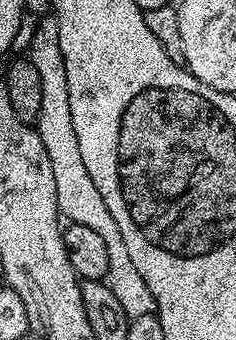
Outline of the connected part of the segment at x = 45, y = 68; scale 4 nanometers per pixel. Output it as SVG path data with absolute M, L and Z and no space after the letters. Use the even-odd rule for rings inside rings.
M46 18L35 26L34 33L30 36L28 58L32 66L36 66L36 74L40 74L42 97L36 127L40 134L40 142L44 142L44 150L48 150L48 159L52 162L59 213L69 223L89 226L90 229L96 230L96 234L100 234L100 238L104 238L104 246L108 246L109 260L108 275L104 282L112 290L112 294L116 294L124 314L128 314L131 320L144 318L144 314L155 314L152 290L148 290L148 282L144 282L136 266L132 266L132 258L128 258L124 238L120 238L120 226L116 226L116 218L108 214L108 206L104 206L100 190L96 190L88 169L84 167L80 141L72 127L72 106L68 106L68 74L64 70L64 54L60 54L60 26L53 18Z

